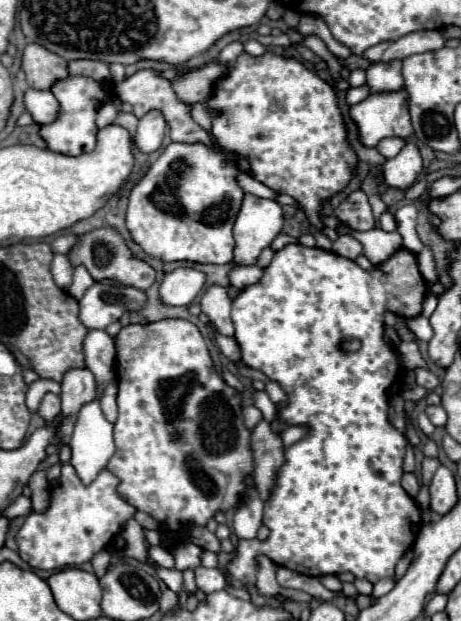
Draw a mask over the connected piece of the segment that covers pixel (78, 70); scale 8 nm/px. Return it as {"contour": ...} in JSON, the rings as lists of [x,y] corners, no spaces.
{"contour":[[[71,60],[69,62],[69,74],[71,76],[91,76],[95,80],[111,80],[109,66],[99,60]]]}

